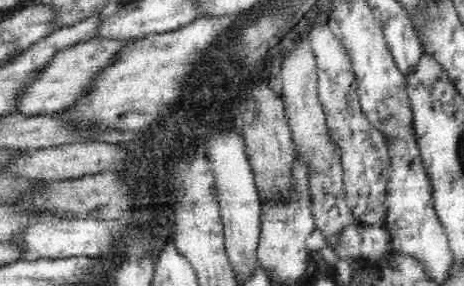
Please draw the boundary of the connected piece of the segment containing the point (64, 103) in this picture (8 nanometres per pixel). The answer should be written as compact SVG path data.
M94 38L86 42L79 42L72 46L60 49L54 58L45 64L45 67L31 80L17 100L16 113L22 115L50 115L54 116L63 108L75 103L82 95L87 95L91 89L91 80L98 74L121 49L122 45L130 44L140 38L128 40L112 40L111 38Z

